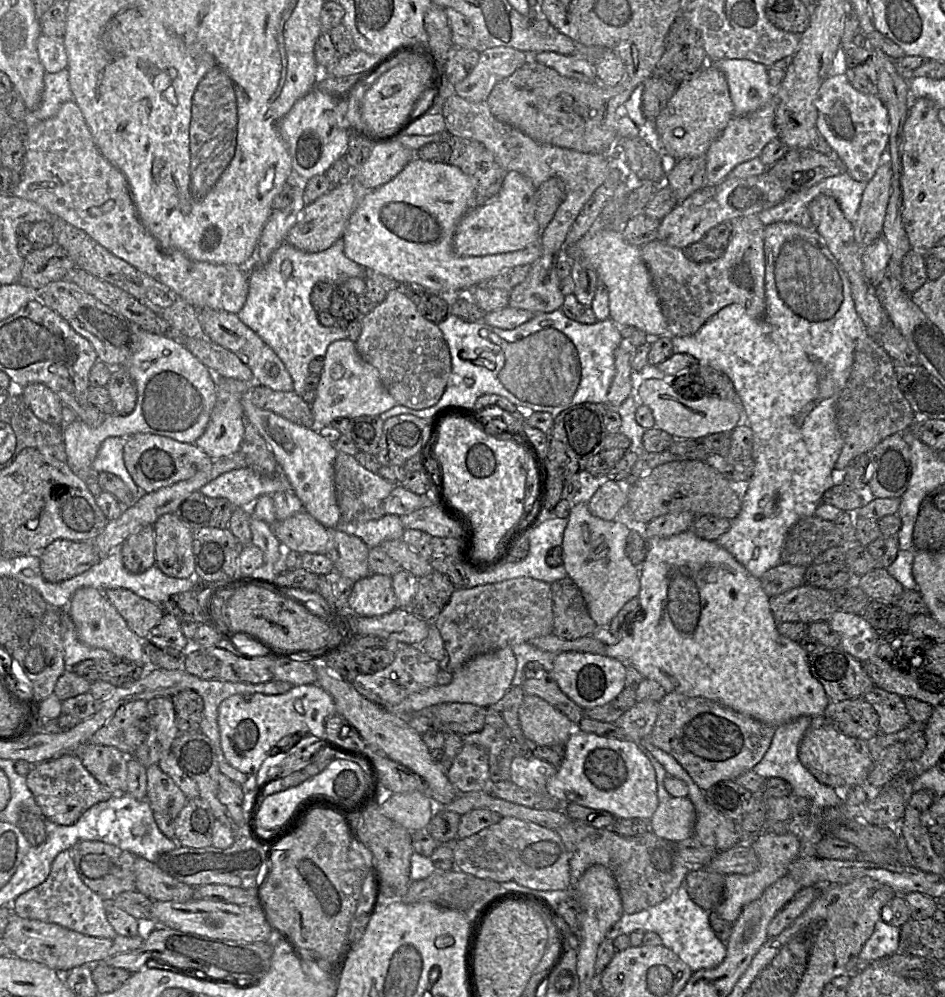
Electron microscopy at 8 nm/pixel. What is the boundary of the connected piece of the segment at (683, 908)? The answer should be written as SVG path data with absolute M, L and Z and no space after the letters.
M682 886L665 901L634 914L623 914L607 934L607 938L614 940L620 935L630 935L633 931L654 932L662 939L662 945L672 950L685 962L693 972L701 969L712 969L720 965L725 959L727 948L712 931L709 924L709 913L696 905L689 897L687 890Z

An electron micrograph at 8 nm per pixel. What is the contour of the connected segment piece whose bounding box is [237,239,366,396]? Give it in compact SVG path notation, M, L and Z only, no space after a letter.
M338 239L329 248L316 253L301 251L291 244L283 243L262 266L253 263L245 267L249 278L247 301L238 318L253 330L282 360L293 380L293 391L302 396L305 391L305 380L309 375L309 363L316 357L324 357L330 343L348 338L346 328L341 326L323 326L318 320L318 313L312 306L310 294L313 286L320 281L331 284L343 284L351 277L366 277L366 269L350 260L344 254L344 243Z

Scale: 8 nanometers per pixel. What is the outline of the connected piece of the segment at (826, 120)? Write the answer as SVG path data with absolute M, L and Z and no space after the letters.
M845 73L829 75L819 88L816 98L817 131L844 163L856 180L868 182L885 159L889 142L888 109L878 95L856 90Z

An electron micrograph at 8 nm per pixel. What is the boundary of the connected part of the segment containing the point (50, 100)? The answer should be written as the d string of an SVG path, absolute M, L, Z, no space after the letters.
M68 69L56 73L45 72L44 90L39 107L34 111L27 111L25 122L37 123L49 119L57 114L61 105L73 100L69 84Z

